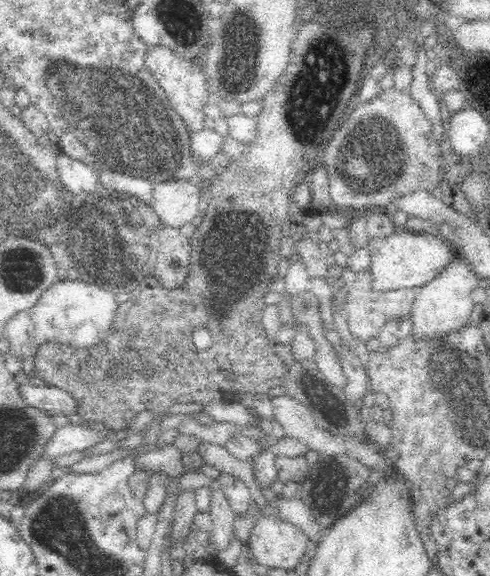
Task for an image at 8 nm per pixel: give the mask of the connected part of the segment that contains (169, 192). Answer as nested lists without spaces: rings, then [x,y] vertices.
[[[160,182],[152,188],[151,208],[162,223],[180,228],[194,218],[198,210],[200,192],[186,182]]]

